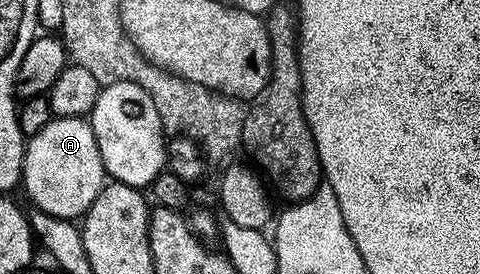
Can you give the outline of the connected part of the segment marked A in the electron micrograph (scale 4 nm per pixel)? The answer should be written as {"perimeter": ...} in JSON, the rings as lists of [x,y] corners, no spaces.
{"perimeter":[[[78,116],[52,118],[49,126],[26,141],[23,153],[22,187],[27,187],[31,204],[66,220],[82,217],[105,183],[101,154],[90,123]]]}

